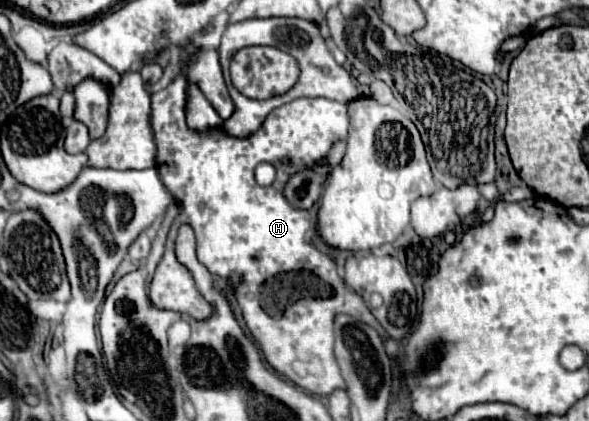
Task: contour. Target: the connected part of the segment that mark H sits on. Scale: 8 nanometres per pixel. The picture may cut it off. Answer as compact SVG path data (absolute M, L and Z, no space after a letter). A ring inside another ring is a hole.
M176 78L170 86L156 92L152 96L152 128L158 146L156 168L164 186L174 194L174 198L182 204L180 216L174 220L166 254L160 260L156 274L150 282L150 300L158 310L174 310L186 314L186 290L190 272L186 266L174 260L174 242L178 228L182 224L192 226L198 244L198 260L216 276L238 276L238 300L242 304L244 320L256 338L266 362L282 374L286 380L306 388L308 392L316 392L322 396L330 396L330 392L338 388L346 388L338 362L334 358L334 318L338 314L348 314L360 322L368 322L378 334L384 338L386 332L374 320L372 312L366 308L362 296L350 290L344 278L336 272L336 262L324 254L320 254L314 246L304 242L306 230L310 228L310 212L302 212L300 208L290 208L290 202L282 196L282 188L286 180L294 172L312 168L318 160L326 158L332 150L334 142L346 140L348 134L348 104L326 100L326 98L298 98L292 100L266 118L262 128L248 138L232 138L224 130L196 132L186 126L186 78ZM282 158L290 158L292 164L282 164ZM260 162L268 162L276 168L276 180L272 186L262 188L254 180L254 170Z

